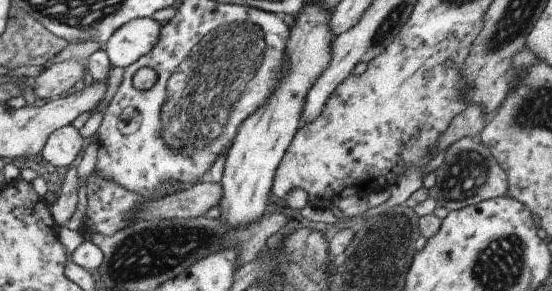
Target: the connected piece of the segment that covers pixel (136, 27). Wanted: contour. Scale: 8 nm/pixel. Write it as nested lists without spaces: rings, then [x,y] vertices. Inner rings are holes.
[[[148,17],[132,19],[120,25],[104,44],[112,67],[127,67],[140,58],[155,42],[161,24]]]

